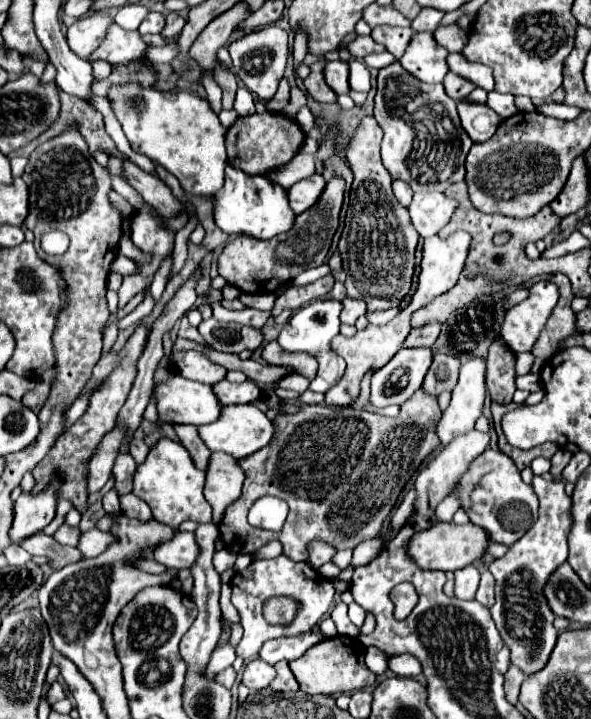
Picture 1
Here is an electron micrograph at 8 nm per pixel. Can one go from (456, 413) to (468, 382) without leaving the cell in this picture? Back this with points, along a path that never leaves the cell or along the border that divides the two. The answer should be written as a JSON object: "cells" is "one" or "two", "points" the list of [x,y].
{"cells":"one","points":[[463,398]]}

